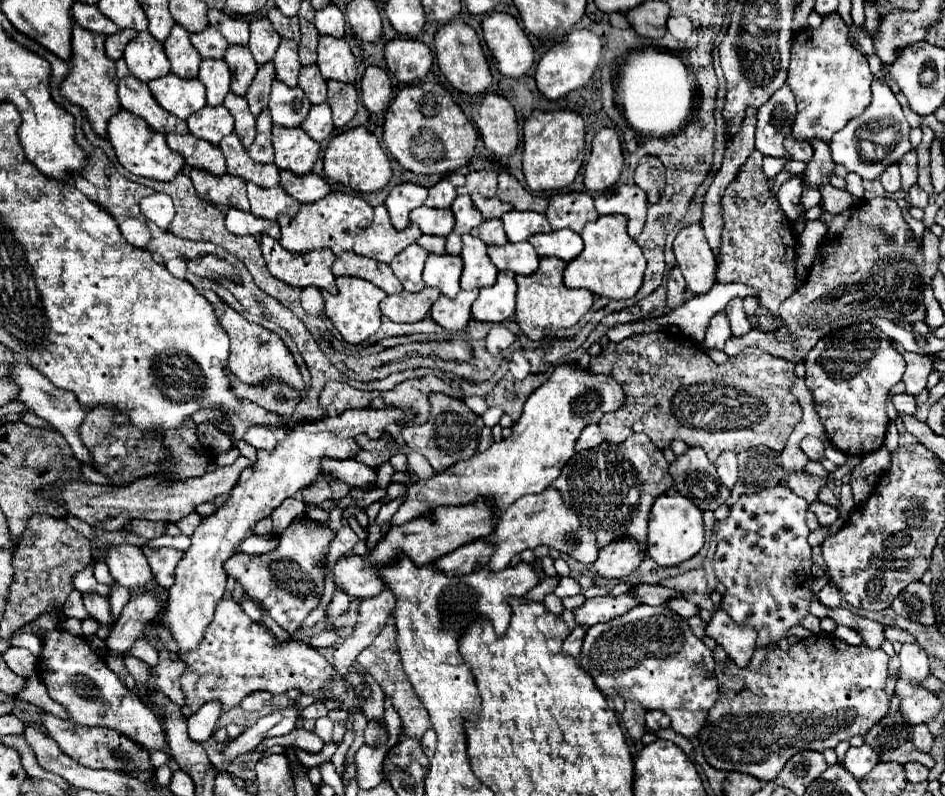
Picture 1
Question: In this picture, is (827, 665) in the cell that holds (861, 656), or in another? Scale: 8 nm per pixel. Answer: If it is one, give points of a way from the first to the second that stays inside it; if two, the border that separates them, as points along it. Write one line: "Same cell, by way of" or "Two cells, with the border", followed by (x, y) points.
Same cell, by way of (842, 664)

